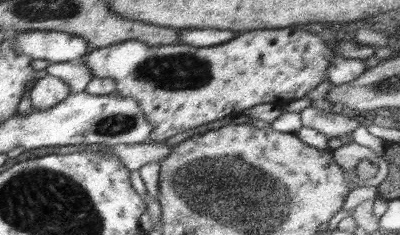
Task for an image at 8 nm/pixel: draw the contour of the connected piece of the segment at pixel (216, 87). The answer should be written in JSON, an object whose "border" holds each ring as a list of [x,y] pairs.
{"border":[[[291,26],[243,31],[231,41],[209,47],[185,43],[157,46],[129,40],[115,43],[112,47],[93,49],[82,60],[89,65],[93,76],[113,79],[115,93],[137,99],[145,119],[153,125],[149,140],[159,142],[189,128],[243,115],[245,110],[259,104],[282,105],[307,96],[315,86],[327,80],[327,68],[333,60],[333,52],[315,32]]]}

